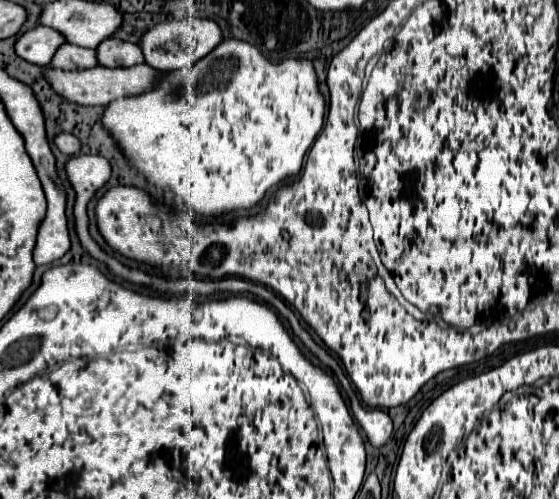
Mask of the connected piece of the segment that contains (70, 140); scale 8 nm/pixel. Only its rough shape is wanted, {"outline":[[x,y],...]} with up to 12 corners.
{"outline":[[60,134],[54,142],[68,156],[82,150],[82,142],[72,134]]}

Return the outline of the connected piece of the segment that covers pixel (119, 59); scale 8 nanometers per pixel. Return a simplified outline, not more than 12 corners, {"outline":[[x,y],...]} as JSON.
{"outline":[[108,38],[98,48],[102,66],[144,62],[138,44]]}

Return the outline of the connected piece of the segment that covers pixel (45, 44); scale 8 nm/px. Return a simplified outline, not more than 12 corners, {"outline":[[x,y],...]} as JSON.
{"outline":[[48,26],[22,34],[16,54],[48,66],[66,38]]}

